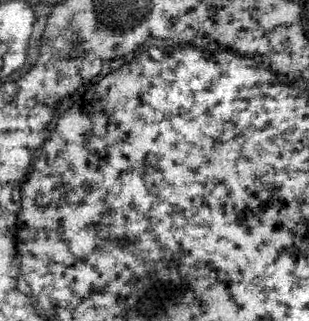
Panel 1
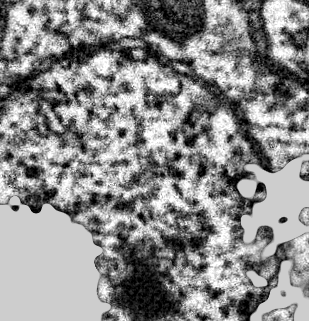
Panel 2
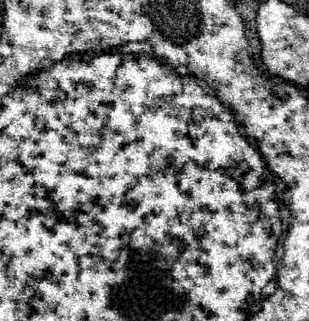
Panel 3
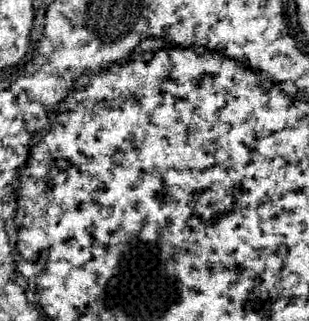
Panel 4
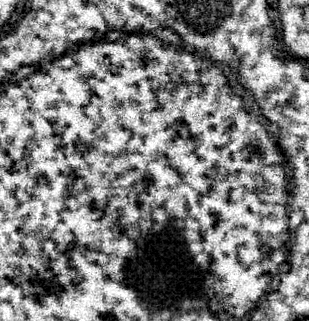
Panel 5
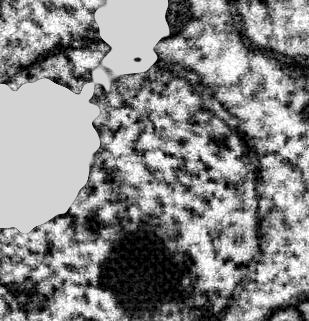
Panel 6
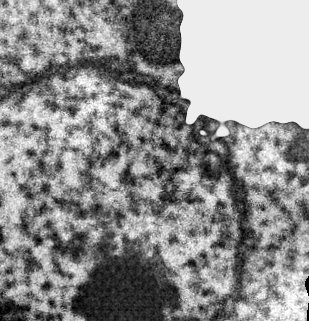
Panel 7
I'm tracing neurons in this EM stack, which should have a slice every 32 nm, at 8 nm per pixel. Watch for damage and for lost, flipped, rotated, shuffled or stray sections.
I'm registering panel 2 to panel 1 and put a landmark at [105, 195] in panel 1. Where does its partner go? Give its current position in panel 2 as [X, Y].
[195, 198]

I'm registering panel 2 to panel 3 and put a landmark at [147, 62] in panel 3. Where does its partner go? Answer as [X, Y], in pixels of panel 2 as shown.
[144, 61]

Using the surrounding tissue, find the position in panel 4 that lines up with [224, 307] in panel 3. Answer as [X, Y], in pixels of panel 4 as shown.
[65, 303]

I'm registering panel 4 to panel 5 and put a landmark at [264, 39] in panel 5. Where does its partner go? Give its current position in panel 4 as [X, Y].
[48, 50]

